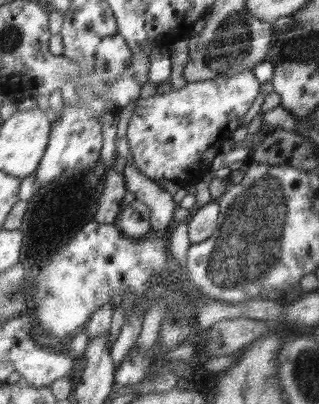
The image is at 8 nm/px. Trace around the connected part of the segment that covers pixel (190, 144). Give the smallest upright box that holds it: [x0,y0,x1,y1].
[126,71,261,186]

